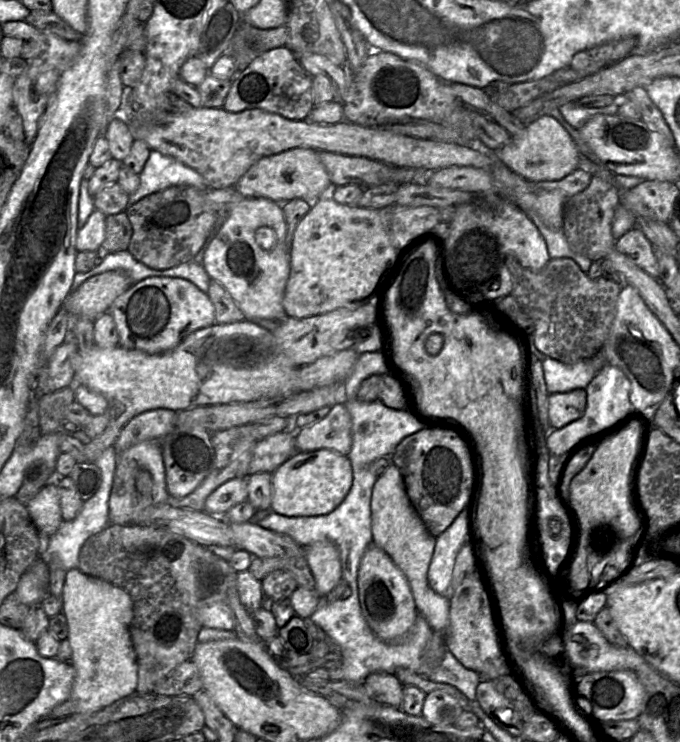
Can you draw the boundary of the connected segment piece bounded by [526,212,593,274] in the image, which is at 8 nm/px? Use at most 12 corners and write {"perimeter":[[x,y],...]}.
{"perimeter":[[526,214],[544,237],[551,259],[572,259],[584,273],[593,261],[571,249],[563,230]]}

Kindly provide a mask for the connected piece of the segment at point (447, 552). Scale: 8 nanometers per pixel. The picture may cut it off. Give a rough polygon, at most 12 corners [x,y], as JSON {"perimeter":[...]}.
{"perimeter":[[466,508],[436,538],[430,588],[451,599],[456,556],[466,539]]}

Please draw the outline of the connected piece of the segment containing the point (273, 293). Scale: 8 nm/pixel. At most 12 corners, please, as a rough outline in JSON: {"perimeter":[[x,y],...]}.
{"perimeter":[[282,205],[231,206],[202,265],[245,320],[282,320]]}

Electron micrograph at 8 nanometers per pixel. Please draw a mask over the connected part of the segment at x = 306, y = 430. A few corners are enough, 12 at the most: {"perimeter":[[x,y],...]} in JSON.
{"perimeter":[[345,404],[295,431],[295,451],[348,456],[352,419]]}

